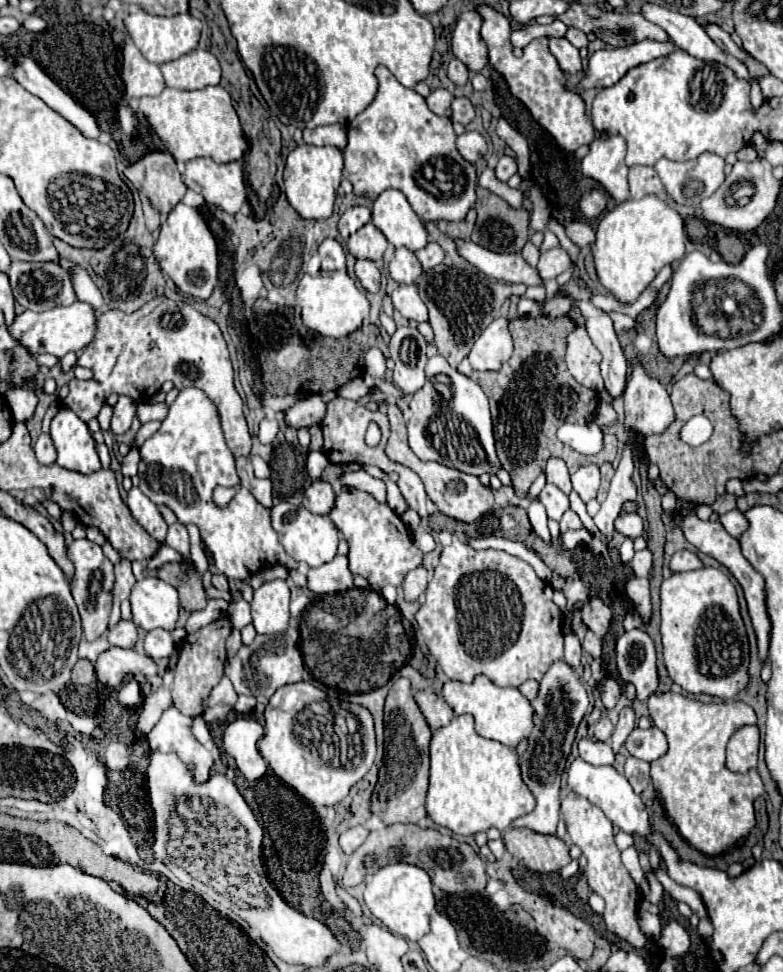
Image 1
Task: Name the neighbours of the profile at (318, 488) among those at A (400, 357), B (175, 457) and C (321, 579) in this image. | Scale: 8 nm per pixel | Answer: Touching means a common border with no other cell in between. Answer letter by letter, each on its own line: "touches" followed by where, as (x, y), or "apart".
A: apart
B: apart
C: apart

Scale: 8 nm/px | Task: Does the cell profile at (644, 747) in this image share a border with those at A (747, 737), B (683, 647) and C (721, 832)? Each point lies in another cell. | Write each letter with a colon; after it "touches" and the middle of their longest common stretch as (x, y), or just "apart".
A: apart
B: apart
C: touches (666, 741)

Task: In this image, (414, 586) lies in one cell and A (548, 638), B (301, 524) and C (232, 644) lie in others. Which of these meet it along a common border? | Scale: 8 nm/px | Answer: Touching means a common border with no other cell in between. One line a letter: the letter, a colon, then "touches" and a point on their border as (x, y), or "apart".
A: touches (426, 586)
B: apart
C: apart

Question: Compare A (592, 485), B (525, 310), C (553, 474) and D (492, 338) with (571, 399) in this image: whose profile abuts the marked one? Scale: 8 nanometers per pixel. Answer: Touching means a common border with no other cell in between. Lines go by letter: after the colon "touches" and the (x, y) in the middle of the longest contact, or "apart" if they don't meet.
A: touches (583, 465)
B: touches (531, 316)
C: touches (559, 458)
D: touches (507, 359)

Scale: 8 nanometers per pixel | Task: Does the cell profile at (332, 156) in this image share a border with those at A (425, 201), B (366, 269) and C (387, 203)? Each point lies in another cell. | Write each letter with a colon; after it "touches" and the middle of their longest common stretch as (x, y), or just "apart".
A: touches (343, 164)
B: apart
C: apart

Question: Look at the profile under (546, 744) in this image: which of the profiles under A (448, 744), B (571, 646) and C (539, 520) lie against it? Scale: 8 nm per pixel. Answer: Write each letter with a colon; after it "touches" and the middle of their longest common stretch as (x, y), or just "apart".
A: touches (528, 789)
B: touches (570, 665)
C: apart

